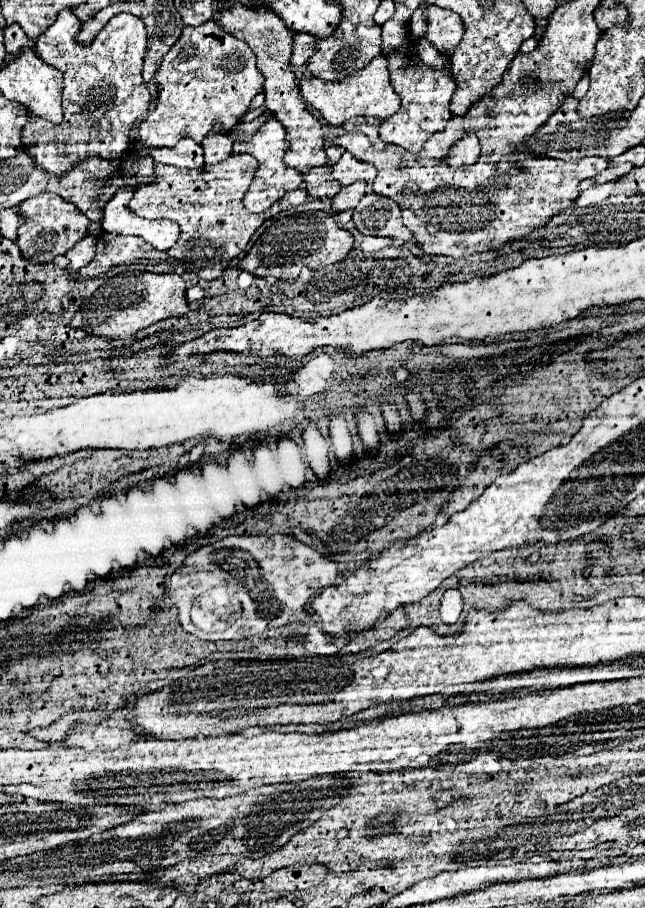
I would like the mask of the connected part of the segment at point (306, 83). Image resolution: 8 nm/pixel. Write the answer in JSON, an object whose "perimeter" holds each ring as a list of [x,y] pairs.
{"perimeter":[[[375,56],[367,68],[353,72],[351,76],[347,76],[347,80],[339,80],[339,82],[327,82],[327,80],[319,80],[319,78],[303,78],[301,80],[301,92],[307,100],[307,104],[311,104],[327,124],[339,126],[349,118],[355,116],[373,116],[373,118],[389,118],[397,108],[399,108],[399,94],[395,94],[393,86],[389,84],[389,76],[387,76],[387,60],[383,56]]]}

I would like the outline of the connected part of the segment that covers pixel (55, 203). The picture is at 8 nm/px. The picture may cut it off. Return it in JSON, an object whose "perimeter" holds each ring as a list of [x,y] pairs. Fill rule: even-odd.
{"perimeter":[[[39,194],[35,198],[25,200],[19,208],[29,218],[29,222],[21,224],[19,228],[17,246],[23,258],[31,264],[53,262],[55,256],[67,254],[79,240],[87,236],[87,216],[83,216],[83,212],[79,212],[79,208],[75,208],[71,202],[65,202],[55,194]]]}

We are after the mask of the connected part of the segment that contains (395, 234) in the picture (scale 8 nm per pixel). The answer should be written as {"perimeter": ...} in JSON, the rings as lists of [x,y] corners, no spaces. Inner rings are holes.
{"perimeter":[[[365,194],[353,210],[353,224],[361,234],[413,240],[413,234],[401,220],[401,210],[395,202],[379,194]]]}

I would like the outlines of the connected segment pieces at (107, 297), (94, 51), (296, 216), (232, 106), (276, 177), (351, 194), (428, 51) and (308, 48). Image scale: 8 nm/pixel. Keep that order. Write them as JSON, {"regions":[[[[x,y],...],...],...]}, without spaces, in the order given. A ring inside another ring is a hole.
{"regions":[[[[125,272],[109,278],[103,286],[87,298],[81,308],[75,312],[71,326],[81,328],[91,336],[105,336],[119,340],[135,334],[141,328],[147,328],[169,316],[185,316],[189,312],[185,300],[185,282],[179,274],[151,274],[151,272]],[[143,288],[151,288],[151,296],[143,298]]],[[[65,8],[53,26],[49,26],[37,40],[34,50],[46,64],[63,71],[65,87],[63,87],[63,122],[59,126],[41,120],[41,118],[27,118],[27,124],[23,128],[23,150],[31,154],[37,162],[39,168],[61,176],[63,172],[71,170],[77,166],[81,160],[89,156],[105,158],[105,160],[115,160],[119,158],[127,146],[129,146],[129,132],[133,124],[147,112],[151,96],[147,86],[143,84],[141,78],[141,68],[143,68],[143,58],[147,50],[147,30],[139,18],[133,14],[117,14],[109,20],[109,24],[97,34],[97,38],[91,42],[91,46],[81,46],[75,42],[75,36],[81,28],[81,22],[75,18],[73,10]]],[[[285,210],[267,220],[255,236],[255,244],[249,254],[239,262],[239,268],[251,272],[253,276],[273,276],[279,280],[297,278],[303,268],[319,270],[329,264],[343,260],[353,248],[353,236],[339,228],[337,222],[325,212],[297,212]]],[[[207,20],[197,28],[183,28],[181,38],[163,56],[155,84],[159,92],[157,106],[139,124],[137,140],[159,148],[171,148],[187,136],[201,144],[213,130],[229,132],[249,110],[251,98],[263,92],[263,76],[255,66],[255,54],[215,20]]],[[[269,118],[265,122],[265,126],[249,142],[237,142],[237,144],[233,144],[233,154],[251,154],[259,162],[259,168],[257,168],[255,178],[251,182],[251,188],[249,188],[249,192],[243,198],[245,208],[249,212],[265,212],[265,210],[269,210],[277,200],[283,198],[285,192],[297,190],[299,184],[303,182],[303,174],[301,172],[295,172],[293,168],[289,168],[287,164],[283,164],[285,152],[287,152],[285,128],[275,118]]],[[[345,186],[339,190],[339,194],[333,198],[333,212],[343,212],[343,210],[349,210],[349,208],[355,208],[361,200],[361,194],[355,192],[353,188]]],[[[421,38],[421,40],[417,42],[417,52],[419,52],[421,60],[423,60],[427,66],[439,68],[439,70],[449,70],[449,60],[447,60],[443,54],[439,54],[439,52],[431,46],[431,42],[427,42],[425,38]]],[[[295,34],[291,64],[293,66],[307,64],[307,60],[313,56],[313,50],[315,50],[315,36],[311,36],[311,34]]]]}

